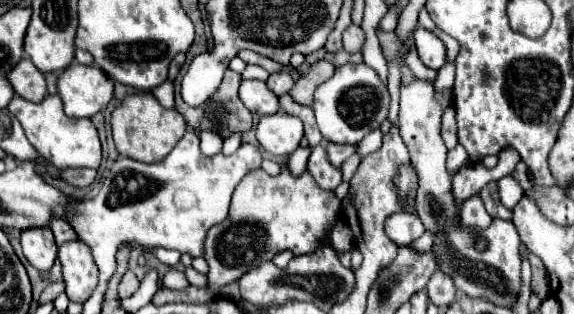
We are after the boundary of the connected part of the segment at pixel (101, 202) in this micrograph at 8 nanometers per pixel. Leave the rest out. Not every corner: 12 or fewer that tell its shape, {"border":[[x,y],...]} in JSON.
{"border":[[254,145],[120,157],[70,225],[102,275],[120,241],[202,255]]}

